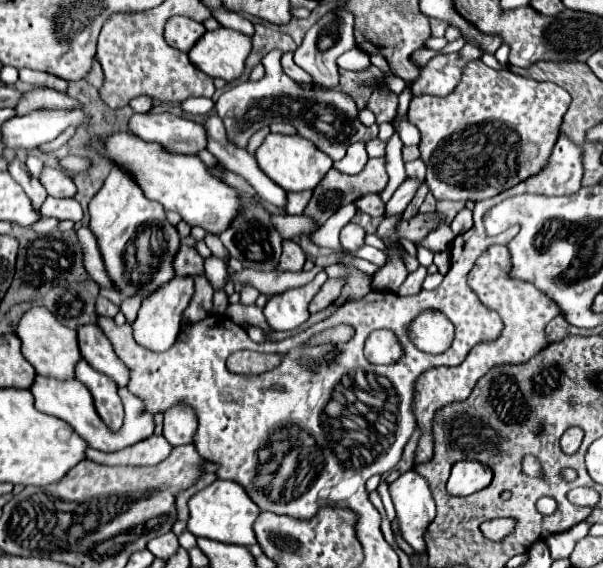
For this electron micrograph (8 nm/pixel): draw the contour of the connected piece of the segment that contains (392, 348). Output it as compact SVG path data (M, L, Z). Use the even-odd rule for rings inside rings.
M374 331L366 339L364 353L370 363L394 363L400 357L400 345L390 331Z

